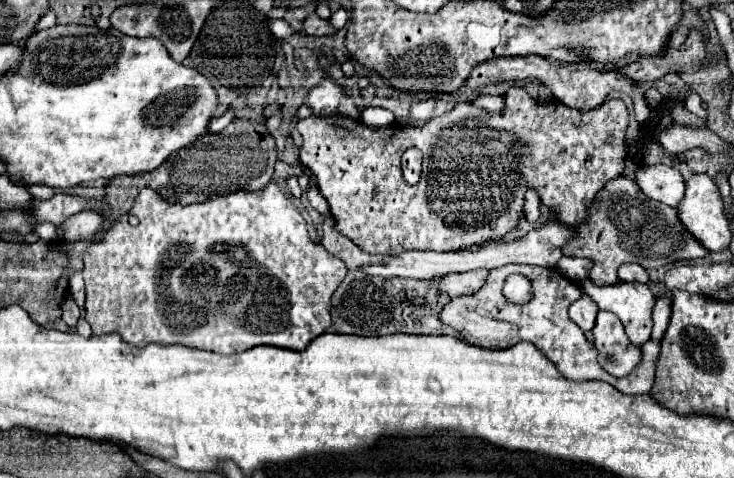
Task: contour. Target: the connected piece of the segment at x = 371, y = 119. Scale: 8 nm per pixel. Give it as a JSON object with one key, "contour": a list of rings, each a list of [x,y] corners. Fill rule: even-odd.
{"contour":[[[366,108],[366,110],[362,110],[362,122],[370,124],[370,126],[388,126],[394,120],[396,120],[394,114],[390,110],[384,110],[384,108]]]}

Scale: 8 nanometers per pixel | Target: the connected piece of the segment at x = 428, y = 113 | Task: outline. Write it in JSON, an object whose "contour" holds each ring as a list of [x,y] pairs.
{"contour":[[[428,98],[428,100],[420,100],[420,102],[414,102],[410,112],[412,112],[412,118],[414,120],[428,120],[432,118],[432,112],[436,108],[436,100],[434,98]]]}

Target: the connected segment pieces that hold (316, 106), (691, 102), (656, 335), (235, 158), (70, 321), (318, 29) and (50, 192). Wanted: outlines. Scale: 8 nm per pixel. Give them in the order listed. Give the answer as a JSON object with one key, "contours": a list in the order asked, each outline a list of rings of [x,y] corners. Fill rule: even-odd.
{"contours":[[[[326,78],[316,88],[312,88],[312,92],[306,98],[306,104],[312,106],[316,116],[330,116],[336,114],[338,104],[346,94],[348,90],[344,86],[340,86],[334,78]]],[[[688,90],[686,92],[686,100],[684,100],[684,106],[692,112],[692,114],[696,114],[698,118],[702,118],[702,120],[706,120],[706,110],[702,108],[702,100],[700,100],[700,96],[698,96],[698,92],[696,90]]],[[[664,292],[662,296],[656,298],[656,304],[654,304],[652,312],[653,328],[652,338],[661,340],[664,336],[664,332],[669,324],[671,315],[672,294],[670,292]]],[[[234,118],[222,132],[218,134],[204,134],[190,146],[184,146],[178,154],[172,154],[162,166],[152,172],[144,172],[138,176],[118,176],[110,180],[108,192],[104,196],[102,214],[106,216],[108,226],[117,217],[129,212],[133,202],[140,192],[140,188],[154,188],[162,194],[162,198],[170,202],[200,202],[210,200],[214,196],[228,194],[230,190],[246,188],[256,190],[270,182],[276,164],[276,142],[264,128],[264,124]]],[[[68,294],[66,300],[62,302],[62,320],[74,330],[78,318],[80,318],[80,308],[74,304],[74,298]]],[[[310,14],[306,20],[304,20],[304,28],[302,28],[302,34],[312,34],[312,36],[334,36],[338,34],[338,28],[334,28],[330,24],[330,20],[324,20],[316,14]]],[[[22,184],[34,198],[42,198],[42,200],[46,200],[46,198],[52,198],[54,196],[54,188],[50,188],[50,186],[46,186],[46,184]]]]}

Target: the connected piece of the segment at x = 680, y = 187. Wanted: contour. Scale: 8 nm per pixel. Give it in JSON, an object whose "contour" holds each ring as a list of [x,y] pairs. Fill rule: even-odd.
{"contour":[[[664,164],[638,168],[636,182],[642,188],[642,192],[648,194],[652,200],[658,200],[674,208],[682,202],[686,190],[682,174],[674,166],[664,166]]]}

